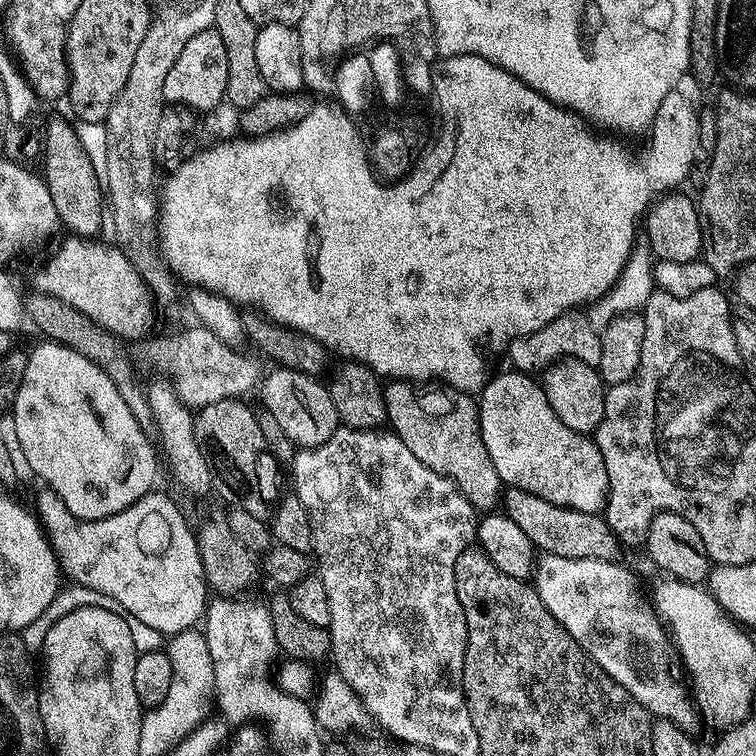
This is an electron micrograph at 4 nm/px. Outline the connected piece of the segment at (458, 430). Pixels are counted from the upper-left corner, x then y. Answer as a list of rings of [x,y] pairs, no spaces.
[[[393,379],[384,388],[384,401],[391,431],[406,442],[406,450],[430,470],[447,476],[477,510],[492,510],[501,503],[502,485],[494,462],[482,442],[480,410],[469,393],[447,386],[417,386],[407,380]]]

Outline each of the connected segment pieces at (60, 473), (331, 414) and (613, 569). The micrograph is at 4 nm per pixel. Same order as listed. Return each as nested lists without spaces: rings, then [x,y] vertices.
[[[40,342],[44,344],[40,344],[37,346],[36,349],[31,349],[31,351],[28,352],[28,361],[26,362],[26,374],[22,374],[22,386],[18,386],[18,398],[14,402],[14,406],[12,407],[11,413],[10,413],[10,421],[12,420],[12,428],[14,431],[16,431],[16,444],[15,447],[18,449],[20,447],[19,455],[22,457],[24,455],[24,460],[26,463],[28,463],[28,468],[30,471],[33,472],[34,475],[37,476],[40,480],[45,480],[47,487],[51,489],[51,491],[54,491],[58,494],[58,498],[62,498],[62,502],[66,502],[66,510],[70,510],[70,514],[74,514],[79,518],[79,520],[100,520],[104,516],[113,516],[114,514],[118,514],[122,510],[126,510],[130,505],[132,505],[134,502],[138,502],[140,499],[142,499],[144,496],[147,496],[149,492],[153,491],[154,485],[152,484],[156,480],[156,456],[158,460],[158,452],[157,449],[154,447],[152,449],[152,444],[150,441],[149,433],[144,432],[142,430],[142,426],[138,426],[138,422],[134,418],[134,414],[130,410],[130,406],[126,406],[126,402],[122,402],[122,394],[118,394],[118,386],[114,386],[114,382],[110,379],[108,375],[106,375],[105,372],[103,372],[98,365],[96,365],[94,362],[90,362],[90,358],[86,358],[82,354],[78,354],[78,350],[70,350],[66,347],[64,344],[58,344],[55,342]]]
[[[279,366],[271,369],[268,377],[263,377],[259,385],[260,400],[263,411],[274,414],[276,421],[286,430],[286,438],[296,444],[297,449],[316,448],[332,437],[341,427],[340,415],[334,406],[332,396],[327,387],[315,376],[307,376],[289,368]]]
[[[544,554],[534,568],[534,587],[546,610],[554,614],[554,618],[580,643],[589,658],[602,666],[602,670],[606,670],[614,682],[623,686],[653,717],[674,722],[689,734],[695,733],[698,708],[690,695],[682,660],[664,620],[656,611],[653,601],[644,597],[630,569],[611,560],[575,560]]]

